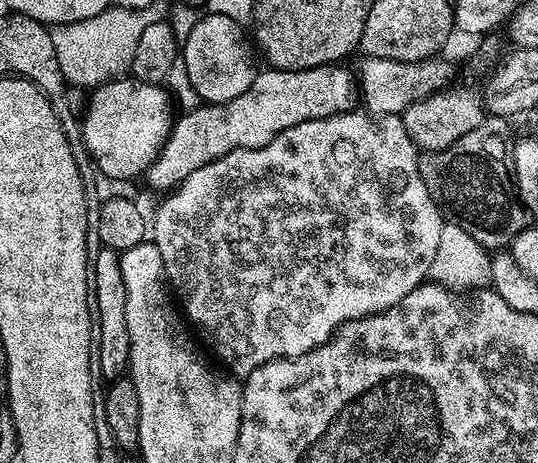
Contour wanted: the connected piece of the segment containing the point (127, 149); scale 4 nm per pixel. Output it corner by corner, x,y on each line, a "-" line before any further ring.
117,77
100,84
91,92
87,110
82,115
85,149
97,172
108,179
136,179
149,165
172,132
174,114
165,88
159,83
143,83
135,77

